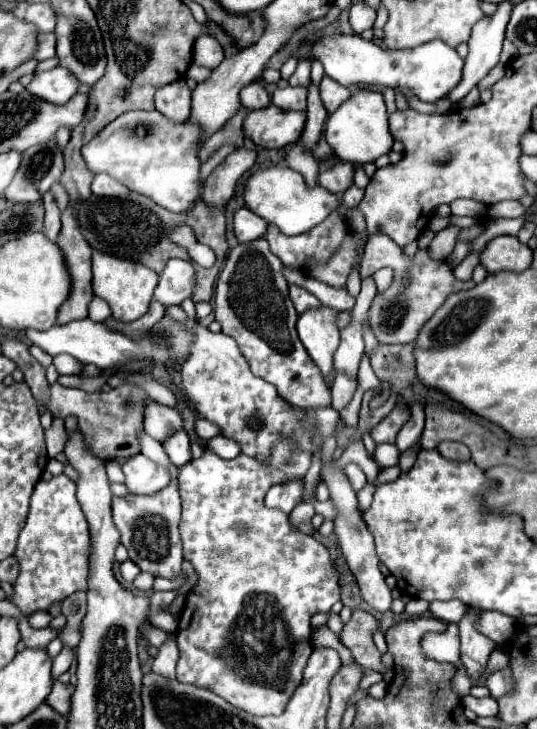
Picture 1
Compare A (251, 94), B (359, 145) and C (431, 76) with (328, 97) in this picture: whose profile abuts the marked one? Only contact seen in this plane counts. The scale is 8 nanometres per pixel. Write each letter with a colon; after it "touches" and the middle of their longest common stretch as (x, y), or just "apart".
A: apart
B: touches (341, 103)
C: touches (338, 82)

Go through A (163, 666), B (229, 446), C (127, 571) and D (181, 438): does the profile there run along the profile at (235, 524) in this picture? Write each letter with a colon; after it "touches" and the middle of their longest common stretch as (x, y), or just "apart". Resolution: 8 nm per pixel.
A: touches (177, 657)
B: touches (222, 456)
C: apart
D: touches (186, 464)

